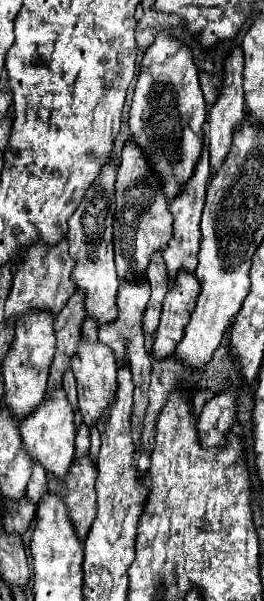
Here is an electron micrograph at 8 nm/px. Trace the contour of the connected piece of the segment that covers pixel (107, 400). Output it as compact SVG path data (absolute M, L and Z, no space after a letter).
M84 337L80 339L80 347L72 359L72 371L78 381L78 409L88 427L92 427L100 419L100 415L104 415L104 411L112 405L116 397L116 369L118 363L114 351L108 345L100 341L88 343Z

